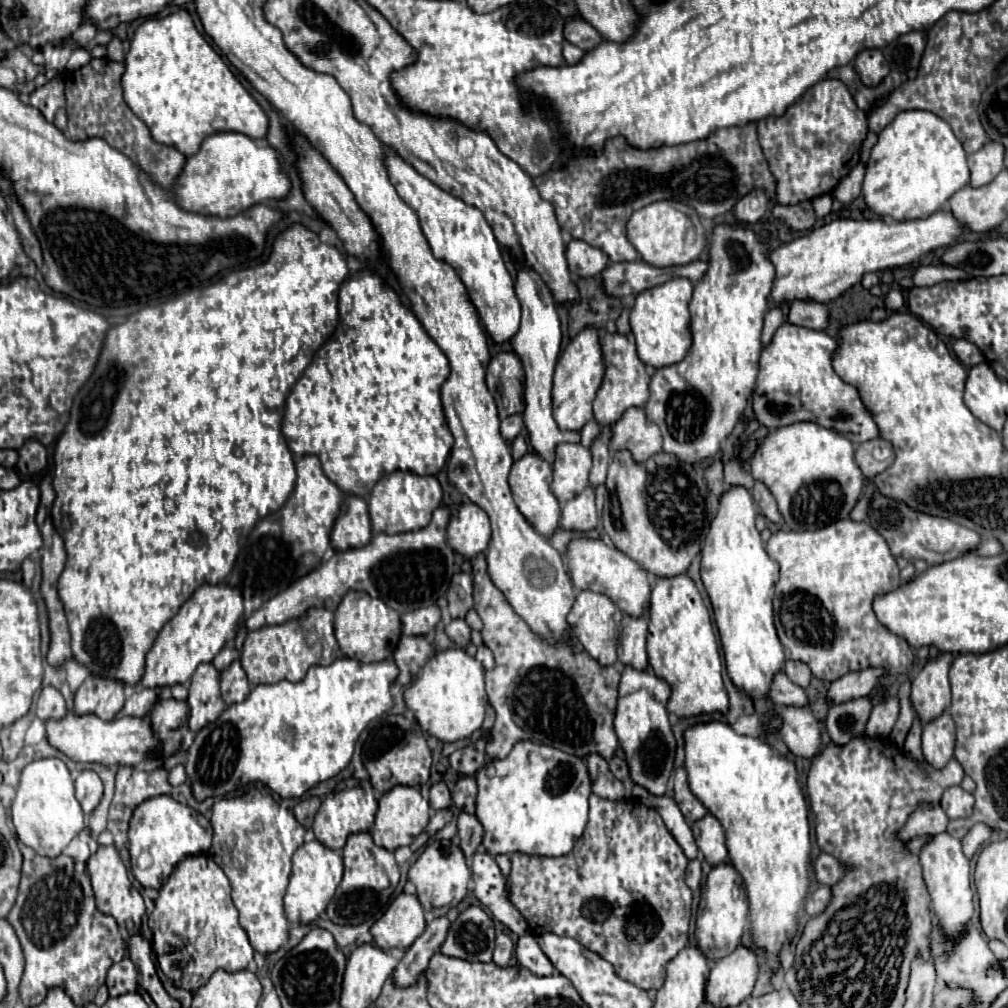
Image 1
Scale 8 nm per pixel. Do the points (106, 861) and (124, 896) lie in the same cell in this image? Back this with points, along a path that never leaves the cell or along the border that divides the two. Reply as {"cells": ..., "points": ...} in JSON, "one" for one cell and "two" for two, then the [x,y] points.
{"cells":"one","points":[[121,873]]}

